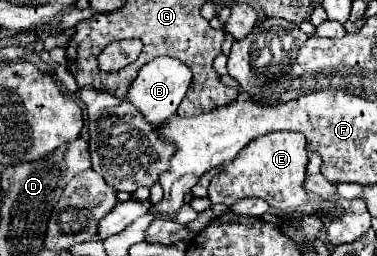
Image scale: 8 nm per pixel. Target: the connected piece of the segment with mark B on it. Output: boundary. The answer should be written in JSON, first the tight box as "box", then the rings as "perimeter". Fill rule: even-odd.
{"box":[126,57,192,125],"perimeter":[[[156,57],[154,61],[146,63],[140,69],[140,73],[132,81],[126,97],[132,105],[136,105],[136,109],[144,115],[144,119],[148,123],[160,125],[166,119],[170,119],[172,115],[176,115],[176,109],[188,91],[190,79],[192,79],[192,73],[182,61],[176,61],[174,57]]]}

